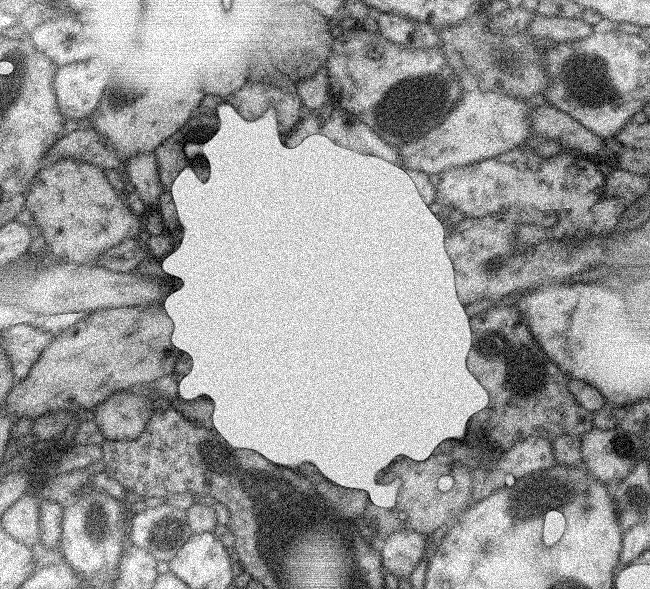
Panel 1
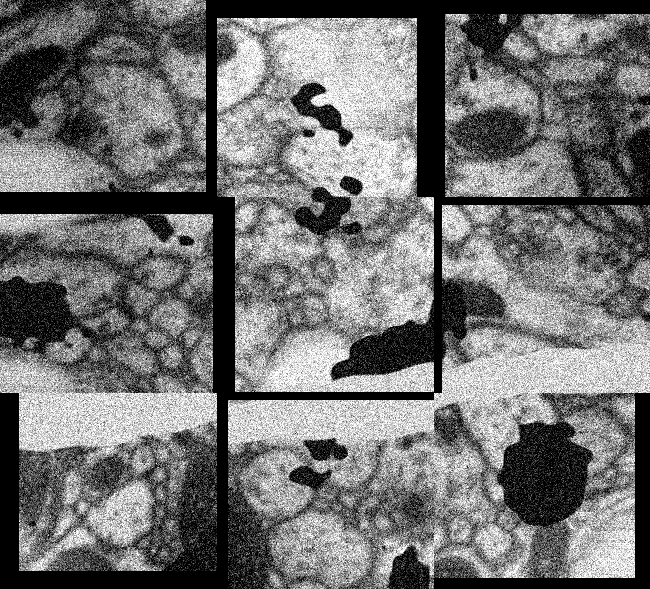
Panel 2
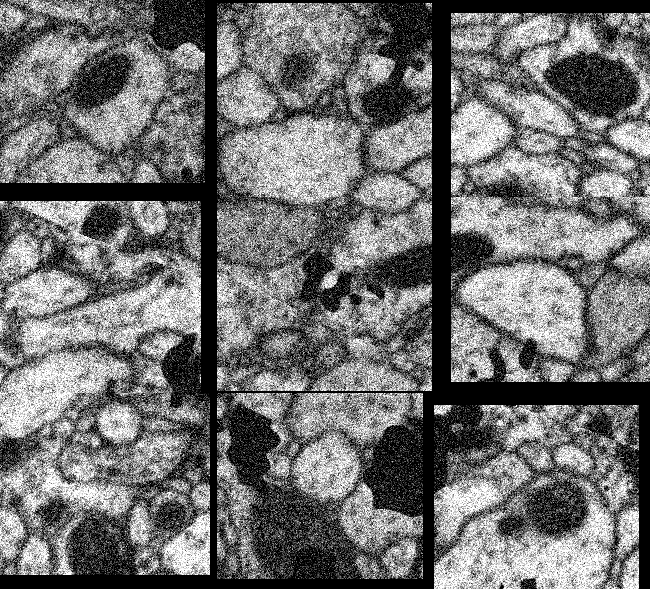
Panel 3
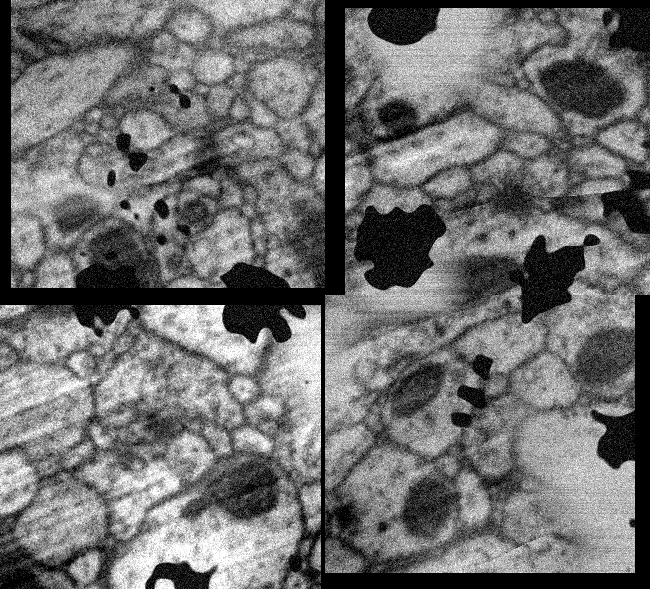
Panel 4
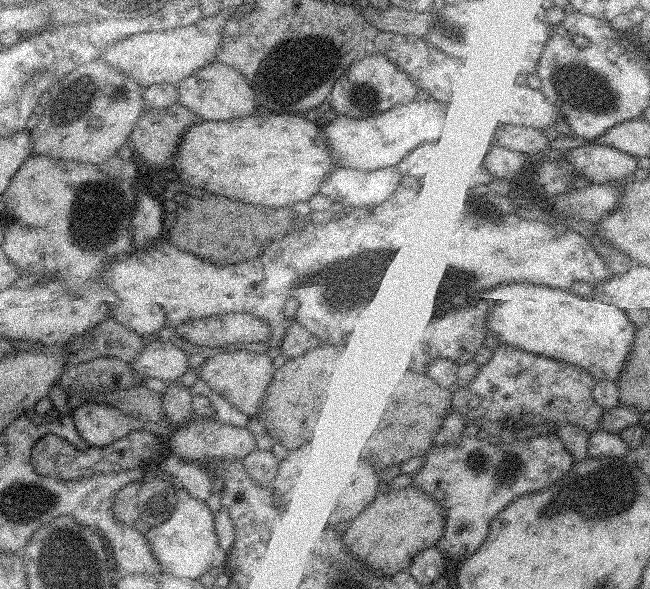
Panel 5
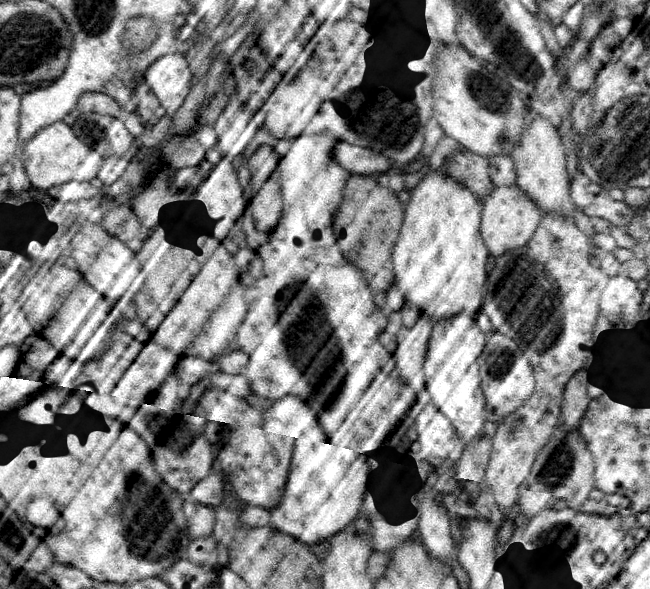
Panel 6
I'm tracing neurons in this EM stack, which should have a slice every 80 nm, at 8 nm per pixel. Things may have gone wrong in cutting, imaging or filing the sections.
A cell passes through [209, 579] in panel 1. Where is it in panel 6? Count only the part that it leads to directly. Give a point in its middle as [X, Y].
[55, 157]

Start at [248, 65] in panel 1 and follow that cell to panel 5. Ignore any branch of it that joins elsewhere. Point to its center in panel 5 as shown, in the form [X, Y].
[161, 57]

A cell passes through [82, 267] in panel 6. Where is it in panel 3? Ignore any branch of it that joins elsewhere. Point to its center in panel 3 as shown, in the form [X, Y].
[328, 470]

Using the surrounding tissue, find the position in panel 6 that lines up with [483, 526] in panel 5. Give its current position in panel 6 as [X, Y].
[114, 411]

